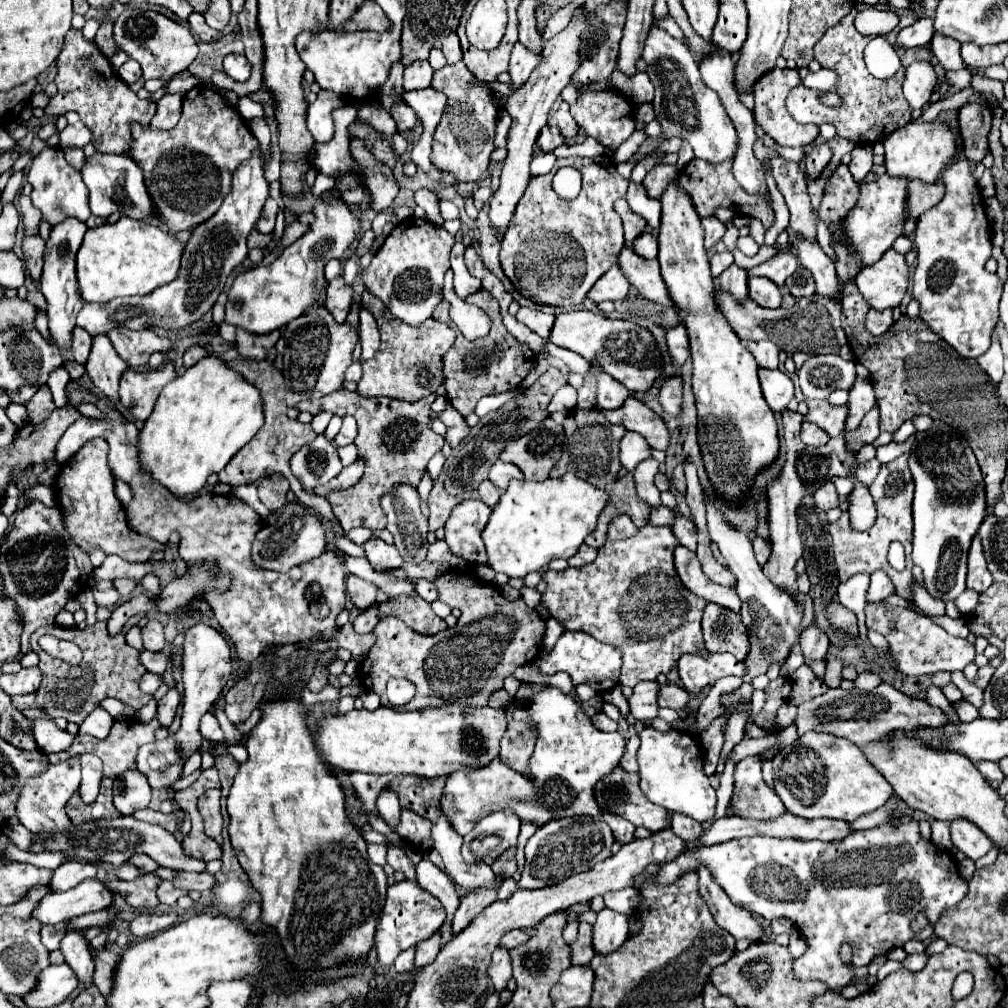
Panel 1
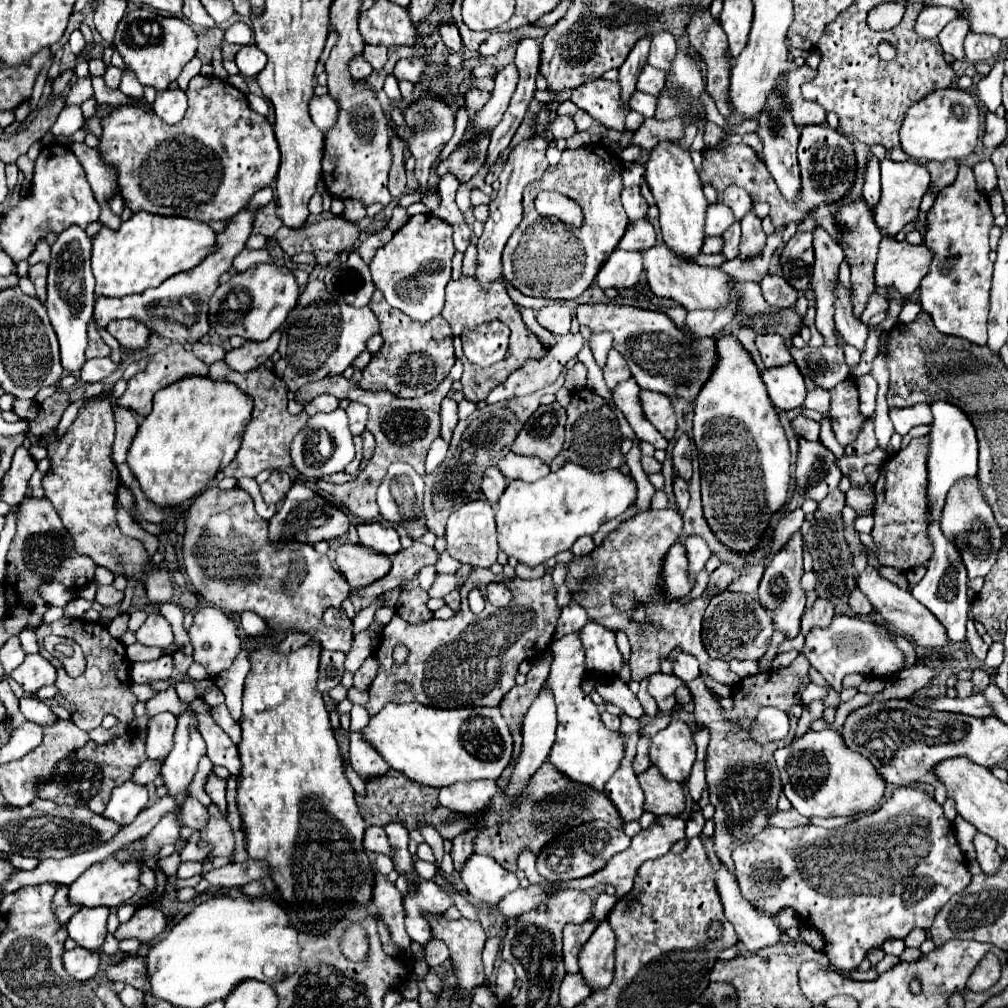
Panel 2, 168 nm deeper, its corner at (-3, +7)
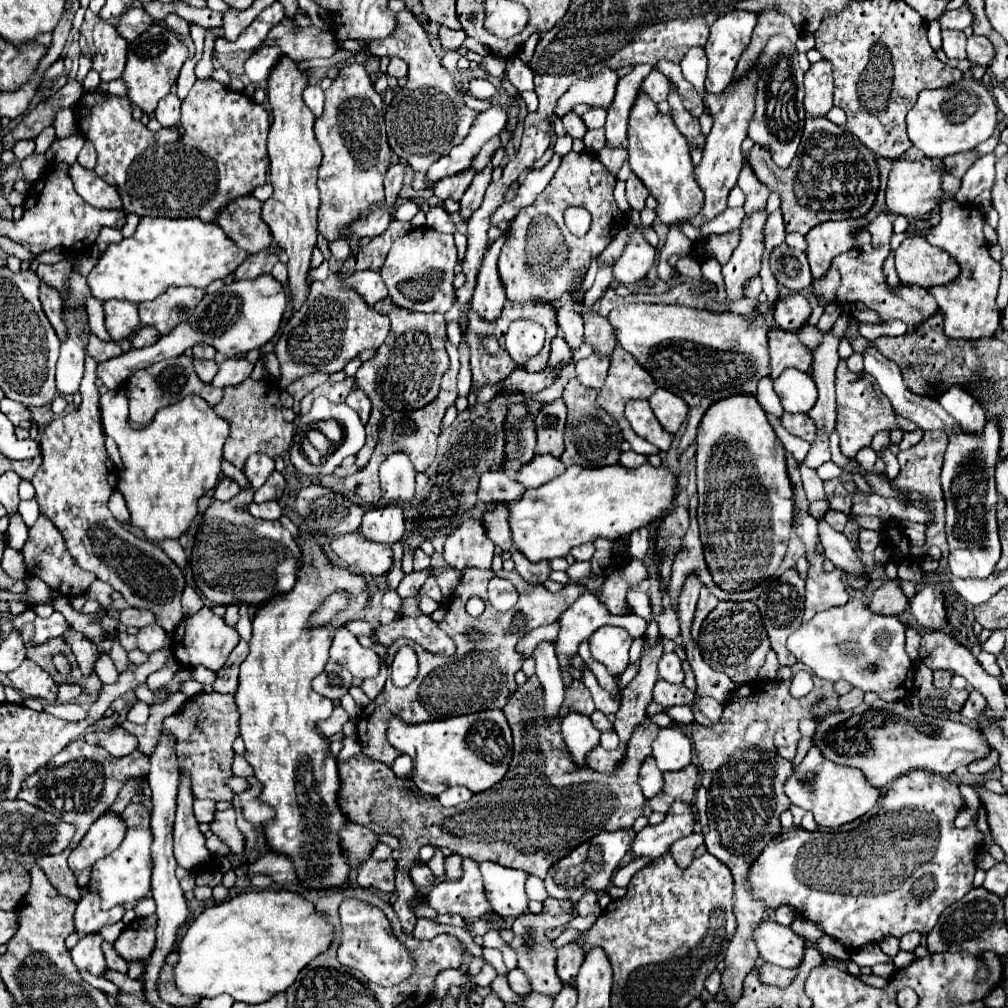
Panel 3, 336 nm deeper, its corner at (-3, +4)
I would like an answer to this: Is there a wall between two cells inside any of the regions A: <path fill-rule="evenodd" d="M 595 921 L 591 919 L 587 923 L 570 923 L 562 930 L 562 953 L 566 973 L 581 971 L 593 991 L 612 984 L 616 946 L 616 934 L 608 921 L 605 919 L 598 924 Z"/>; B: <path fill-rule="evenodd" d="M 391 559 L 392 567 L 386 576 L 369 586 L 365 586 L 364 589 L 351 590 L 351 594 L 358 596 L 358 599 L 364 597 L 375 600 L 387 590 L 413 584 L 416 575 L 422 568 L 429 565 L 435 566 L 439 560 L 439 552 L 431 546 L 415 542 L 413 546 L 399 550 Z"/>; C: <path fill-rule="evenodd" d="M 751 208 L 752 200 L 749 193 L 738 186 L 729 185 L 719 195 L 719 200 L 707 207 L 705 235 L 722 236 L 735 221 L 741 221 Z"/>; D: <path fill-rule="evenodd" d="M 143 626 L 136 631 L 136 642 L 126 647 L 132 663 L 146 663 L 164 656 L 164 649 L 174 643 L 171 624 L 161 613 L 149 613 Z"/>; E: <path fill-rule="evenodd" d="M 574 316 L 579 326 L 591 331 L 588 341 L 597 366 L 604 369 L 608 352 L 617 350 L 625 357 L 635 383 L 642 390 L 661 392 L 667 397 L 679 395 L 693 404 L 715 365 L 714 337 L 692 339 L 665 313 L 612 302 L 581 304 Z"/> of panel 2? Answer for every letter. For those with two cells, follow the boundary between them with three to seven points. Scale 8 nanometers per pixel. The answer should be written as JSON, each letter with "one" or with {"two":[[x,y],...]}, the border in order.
{"A":{"two":[[598,924],[582,945],[578,954],[578,968],[580,970]]},"B":"one","C":{"two":[[719,200],[732,211],[736,220]]},"D":{"two":[[136,641],[150,645],[163,649]]},"E":{"two":[[591,335],[599,332],[608,332],[612,336],[612,348]]}}

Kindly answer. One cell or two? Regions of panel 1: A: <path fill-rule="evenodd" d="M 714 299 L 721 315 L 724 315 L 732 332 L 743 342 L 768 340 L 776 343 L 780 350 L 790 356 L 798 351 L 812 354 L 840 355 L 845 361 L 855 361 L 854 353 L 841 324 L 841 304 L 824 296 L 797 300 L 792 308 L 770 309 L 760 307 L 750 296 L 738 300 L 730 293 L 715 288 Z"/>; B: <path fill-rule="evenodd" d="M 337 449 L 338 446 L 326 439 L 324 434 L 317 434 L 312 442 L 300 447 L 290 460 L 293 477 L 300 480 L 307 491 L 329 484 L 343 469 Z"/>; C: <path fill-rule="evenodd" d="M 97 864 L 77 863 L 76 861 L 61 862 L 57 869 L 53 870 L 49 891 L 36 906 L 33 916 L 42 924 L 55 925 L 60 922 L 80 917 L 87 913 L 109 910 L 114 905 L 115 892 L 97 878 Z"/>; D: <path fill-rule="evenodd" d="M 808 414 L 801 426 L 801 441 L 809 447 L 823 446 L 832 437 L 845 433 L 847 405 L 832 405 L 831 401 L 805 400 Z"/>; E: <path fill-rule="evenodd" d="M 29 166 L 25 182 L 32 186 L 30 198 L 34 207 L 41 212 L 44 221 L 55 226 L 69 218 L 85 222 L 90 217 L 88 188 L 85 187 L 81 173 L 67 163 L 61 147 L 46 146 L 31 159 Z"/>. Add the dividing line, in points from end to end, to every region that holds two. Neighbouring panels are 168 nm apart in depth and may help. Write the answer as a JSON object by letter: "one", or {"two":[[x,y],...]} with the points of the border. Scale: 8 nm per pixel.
{"A":"one","B":"one","C":{"two":[[96,878],[86,878],[65,891],[51,890]]},"D":{"two":[[805,420],[817,424],[831,437]]},"E":"one"}

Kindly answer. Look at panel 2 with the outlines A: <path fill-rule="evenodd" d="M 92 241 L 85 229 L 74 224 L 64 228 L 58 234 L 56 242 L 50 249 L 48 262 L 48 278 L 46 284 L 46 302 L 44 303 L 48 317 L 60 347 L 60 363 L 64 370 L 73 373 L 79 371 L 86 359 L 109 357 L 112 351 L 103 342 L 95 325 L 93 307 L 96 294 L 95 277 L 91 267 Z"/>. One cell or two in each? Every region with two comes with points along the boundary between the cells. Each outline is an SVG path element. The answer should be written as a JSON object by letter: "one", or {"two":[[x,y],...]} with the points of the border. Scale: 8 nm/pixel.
{"A":{"two":[[91,318],[86,329],[87,345],[84,351],[86,358]]}}

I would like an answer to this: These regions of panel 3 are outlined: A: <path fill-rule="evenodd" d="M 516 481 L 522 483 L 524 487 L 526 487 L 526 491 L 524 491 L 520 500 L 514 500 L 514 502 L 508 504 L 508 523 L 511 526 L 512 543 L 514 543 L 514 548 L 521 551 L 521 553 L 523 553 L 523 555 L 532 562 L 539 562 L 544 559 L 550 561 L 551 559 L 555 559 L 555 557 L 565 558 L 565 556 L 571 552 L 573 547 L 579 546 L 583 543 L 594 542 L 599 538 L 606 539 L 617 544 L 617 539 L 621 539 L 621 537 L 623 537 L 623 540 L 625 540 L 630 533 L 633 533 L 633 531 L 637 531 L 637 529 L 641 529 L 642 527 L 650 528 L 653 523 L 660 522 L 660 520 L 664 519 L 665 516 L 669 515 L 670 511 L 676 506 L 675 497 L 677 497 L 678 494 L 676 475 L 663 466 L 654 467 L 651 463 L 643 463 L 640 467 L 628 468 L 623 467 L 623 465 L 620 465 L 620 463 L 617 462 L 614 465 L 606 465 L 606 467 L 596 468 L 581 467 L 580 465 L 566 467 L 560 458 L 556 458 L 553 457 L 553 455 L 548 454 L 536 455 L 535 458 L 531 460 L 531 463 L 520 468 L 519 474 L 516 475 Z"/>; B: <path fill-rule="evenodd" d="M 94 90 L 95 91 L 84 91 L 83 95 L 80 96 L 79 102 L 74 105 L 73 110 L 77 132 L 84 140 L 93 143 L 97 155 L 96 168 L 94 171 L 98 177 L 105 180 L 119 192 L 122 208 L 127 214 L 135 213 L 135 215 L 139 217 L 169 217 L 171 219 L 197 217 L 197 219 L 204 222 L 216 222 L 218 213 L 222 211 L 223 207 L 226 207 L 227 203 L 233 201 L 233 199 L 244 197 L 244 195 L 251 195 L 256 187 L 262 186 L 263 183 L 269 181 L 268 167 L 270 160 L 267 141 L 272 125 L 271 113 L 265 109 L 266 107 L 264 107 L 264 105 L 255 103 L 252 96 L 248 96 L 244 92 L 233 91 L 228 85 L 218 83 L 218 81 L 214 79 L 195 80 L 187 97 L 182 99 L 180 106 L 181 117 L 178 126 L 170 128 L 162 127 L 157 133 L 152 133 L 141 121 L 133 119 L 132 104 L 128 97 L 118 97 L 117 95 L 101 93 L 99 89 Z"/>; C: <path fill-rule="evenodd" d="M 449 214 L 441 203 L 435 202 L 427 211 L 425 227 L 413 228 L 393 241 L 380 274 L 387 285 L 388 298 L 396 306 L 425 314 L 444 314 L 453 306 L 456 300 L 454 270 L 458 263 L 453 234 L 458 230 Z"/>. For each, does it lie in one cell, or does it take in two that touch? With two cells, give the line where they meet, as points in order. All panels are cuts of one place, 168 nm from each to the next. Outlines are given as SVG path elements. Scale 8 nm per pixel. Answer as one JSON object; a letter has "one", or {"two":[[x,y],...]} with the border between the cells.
{"A":{"two":[[566,467],[560,474],[547,482],[537,487],[526,489]]},"B":"one","C":{"two":[[425,226],[439,231],[452,234]]}}

